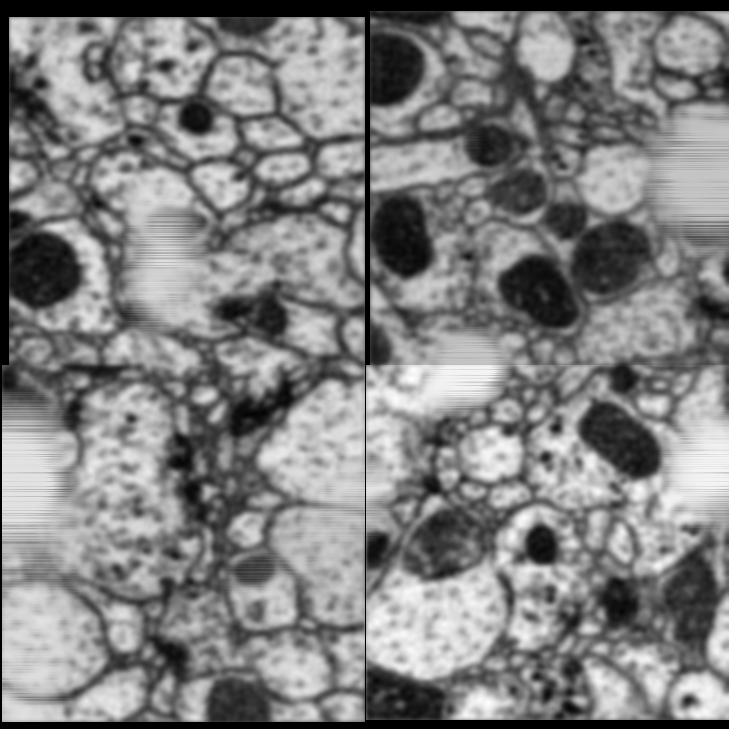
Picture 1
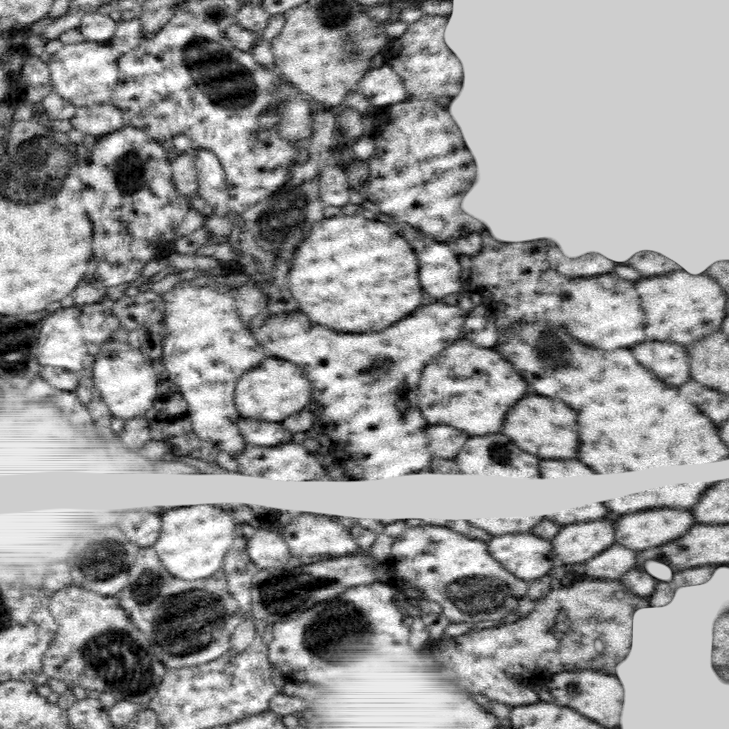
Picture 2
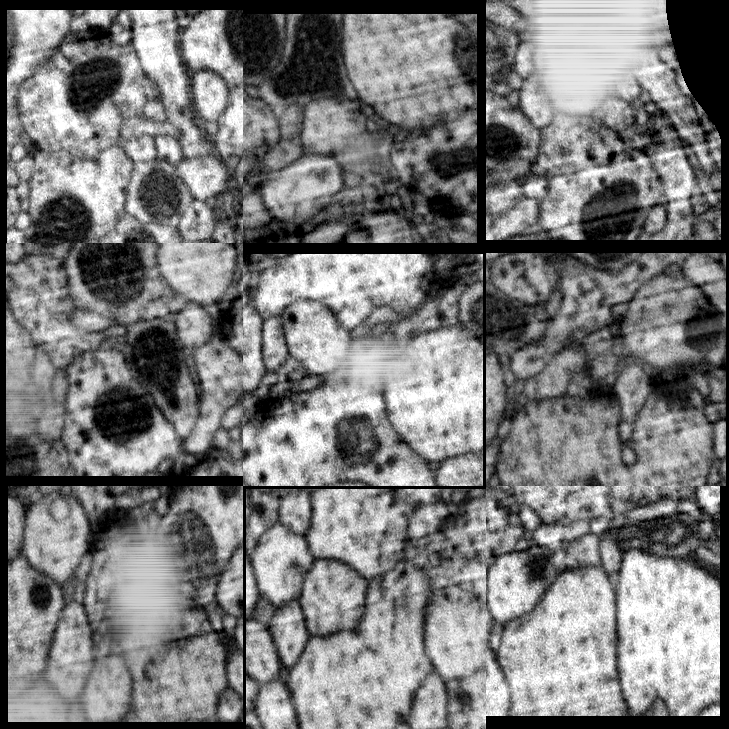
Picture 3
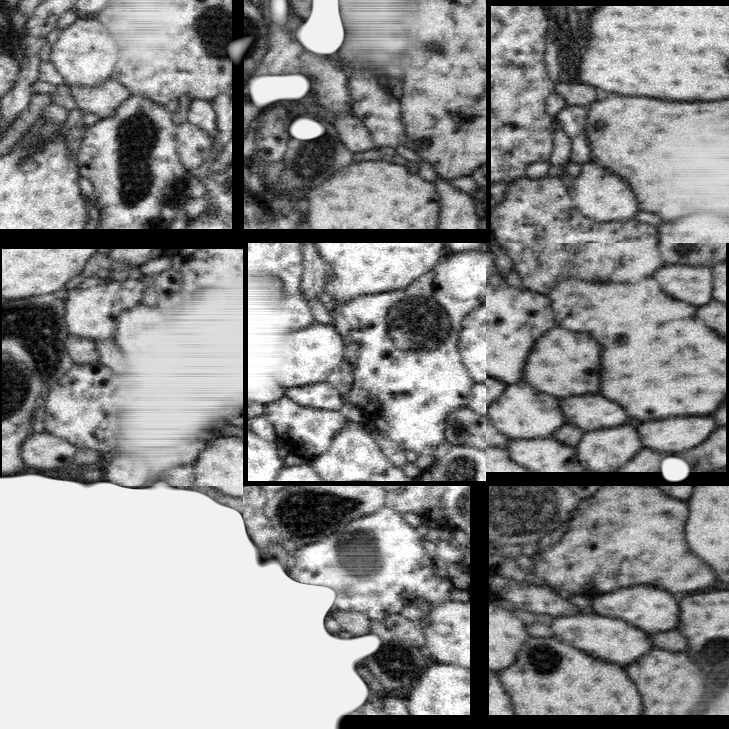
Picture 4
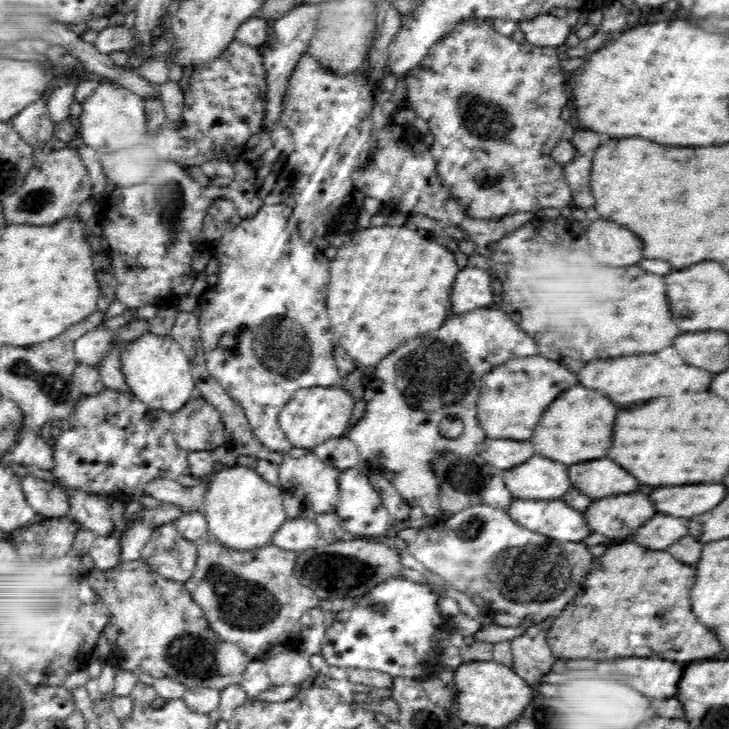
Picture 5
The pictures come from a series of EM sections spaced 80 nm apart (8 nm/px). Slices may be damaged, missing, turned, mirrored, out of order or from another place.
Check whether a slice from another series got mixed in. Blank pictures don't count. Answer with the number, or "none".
none

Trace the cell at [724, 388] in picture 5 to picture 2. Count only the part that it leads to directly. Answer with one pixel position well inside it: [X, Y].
[719, 406]

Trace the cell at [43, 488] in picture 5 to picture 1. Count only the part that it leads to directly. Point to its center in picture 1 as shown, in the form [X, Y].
[442, 118]

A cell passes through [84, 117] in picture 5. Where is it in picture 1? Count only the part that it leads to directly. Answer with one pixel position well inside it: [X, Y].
[492, 454]

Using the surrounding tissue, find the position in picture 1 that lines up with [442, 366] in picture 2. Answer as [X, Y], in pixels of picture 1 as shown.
[134, 29]

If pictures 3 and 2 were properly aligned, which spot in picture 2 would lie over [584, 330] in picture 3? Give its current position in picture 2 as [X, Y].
[313, 129]

